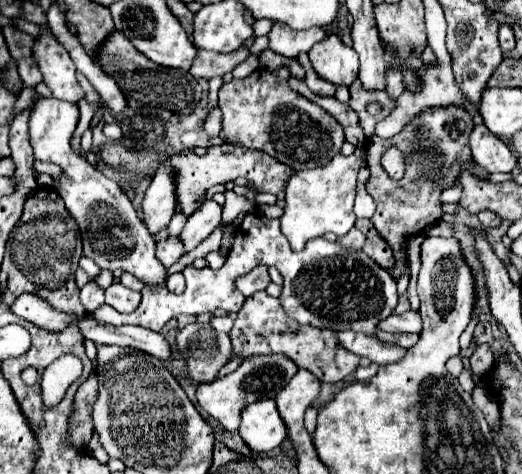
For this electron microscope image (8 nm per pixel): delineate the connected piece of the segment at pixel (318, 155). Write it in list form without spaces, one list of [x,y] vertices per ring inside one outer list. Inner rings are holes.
[[[258,68],[248,78],[232,80],[220,88],[222,130],[220,138],[244,148],[254,148],[276,160],[306,170],[328,164],[344,144],[342,126],[320,106],[290,88],[290,68]]]

